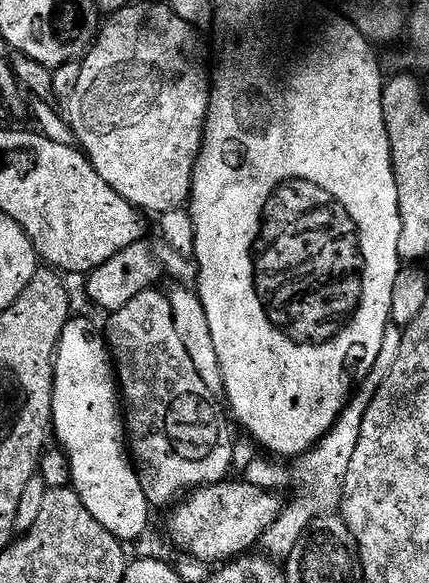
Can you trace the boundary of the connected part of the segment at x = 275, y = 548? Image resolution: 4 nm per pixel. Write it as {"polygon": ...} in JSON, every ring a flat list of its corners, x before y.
{"polygon":[[388,326,385,330,384,352,377,354,377,362,373,370,358,385,357,391,348,400,347,407,339,415,334,426,327,431,327,435,322,436,318,445,309,449,304,456,294,457,290,461,291,469,283,465,286,463,276,462,271,458,263,458,267,460,251,458,246,461,246,464,251,467,251,474,255,480,261,481,262,484,269,484,273,490,291,487,295,491,295,501,284,507,277,522,273,522,271,529,263,535,261,548,268,557,286,558,293,550,293,546,301,542,301,538,307,533,312,522,320,520,323,516,332,515,343,501,345,474,349,474,349,462,353,462,353,453,357,450,357,438,361,430,364,410,375,396,375,391,383,384,386,368,392,368,396,361,395,356,388,355,387,352,396,347,400,336,400,329]]}

